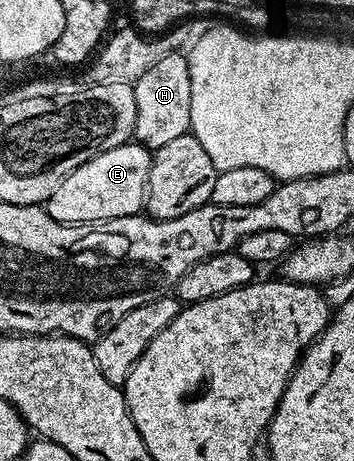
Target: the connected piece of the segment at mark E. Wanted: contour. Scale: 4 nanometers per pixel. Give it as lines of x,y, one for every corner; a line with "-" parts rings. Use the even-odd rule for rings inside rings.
137,141
125,142
73,169
56,186
45,208
62,225
134,216
144,206
151,165
152,152
147,147

